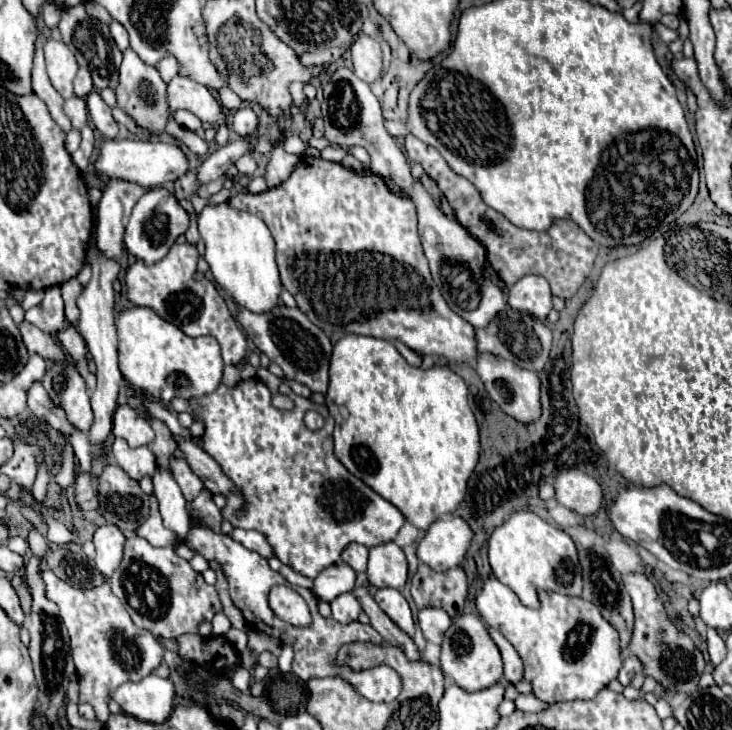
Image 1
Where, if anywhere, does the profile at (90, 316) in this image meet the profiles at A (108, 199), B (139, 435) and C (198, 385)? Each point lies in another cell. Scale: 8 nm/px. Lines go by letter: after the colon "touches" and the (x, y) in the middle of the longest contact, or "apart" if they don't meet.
A: touches (105, 256)
B: touches (112, 417)
C: touches (117, 349)

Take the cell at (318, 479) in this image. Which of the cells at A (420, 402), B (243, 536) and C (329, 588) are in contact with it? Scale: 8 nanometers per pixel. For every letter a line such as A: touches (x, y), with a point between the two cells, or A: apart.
A: touches (354, 474)
B: touches (262, 534)
C: touches (326, 567)

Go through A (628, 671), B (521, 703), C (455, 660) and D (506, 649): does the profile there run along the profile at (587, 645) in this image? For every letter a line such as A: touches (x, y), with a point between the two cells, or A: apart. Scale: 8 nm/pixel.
A: touches (619, 668)
B: touches (540, 699)
C: touches (481, 618)
D: touches (512, 646)

